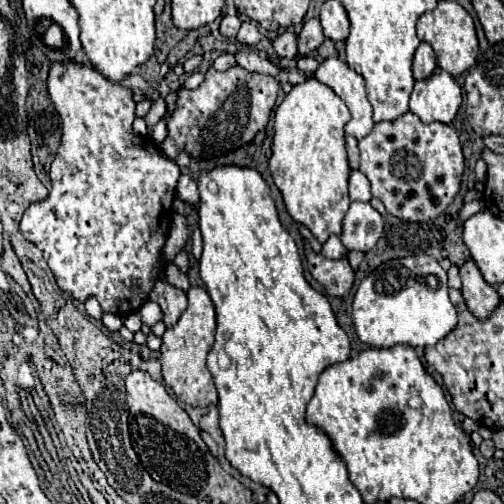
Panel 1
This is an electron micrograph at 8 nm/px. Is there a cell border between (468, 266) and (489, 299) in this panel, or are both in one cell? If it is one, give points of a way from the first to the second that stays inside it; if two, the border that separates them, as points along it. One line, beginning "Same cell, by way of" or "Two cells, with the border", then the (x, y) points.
Same cell, by way of (473, 277), (483, 302)

